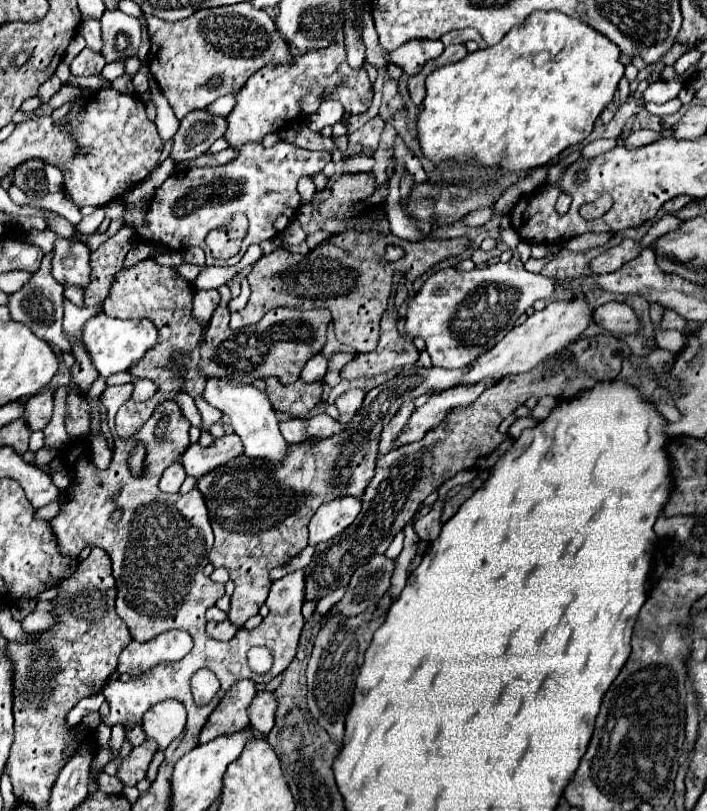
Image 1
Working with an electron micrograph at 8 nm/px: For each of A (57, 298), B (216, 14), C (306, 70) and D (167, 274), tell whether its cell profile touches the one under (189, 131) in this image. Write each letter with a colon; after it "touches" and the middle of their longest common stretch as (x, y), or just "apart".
A: apart
B: touches (192, 110)
C: touches (226, 126)
D: apart

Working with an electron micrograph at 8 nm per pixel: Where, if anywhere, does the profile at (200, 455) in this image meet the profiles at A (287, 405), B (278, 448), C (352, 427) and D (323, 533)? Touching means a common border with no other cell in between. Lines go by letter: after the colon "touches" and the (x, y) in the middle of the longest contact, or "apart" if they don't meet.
A: apart
B: touches (240, 441)
C: touches (220, 465)
D: apart

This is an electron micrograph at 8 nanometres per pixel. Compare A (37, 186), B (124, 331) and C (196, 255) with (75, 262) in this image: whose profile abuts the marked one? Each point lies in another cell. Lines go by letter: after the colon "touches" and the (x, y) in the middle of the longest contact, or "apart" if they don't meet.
A: apart
B: apart
C: apart

